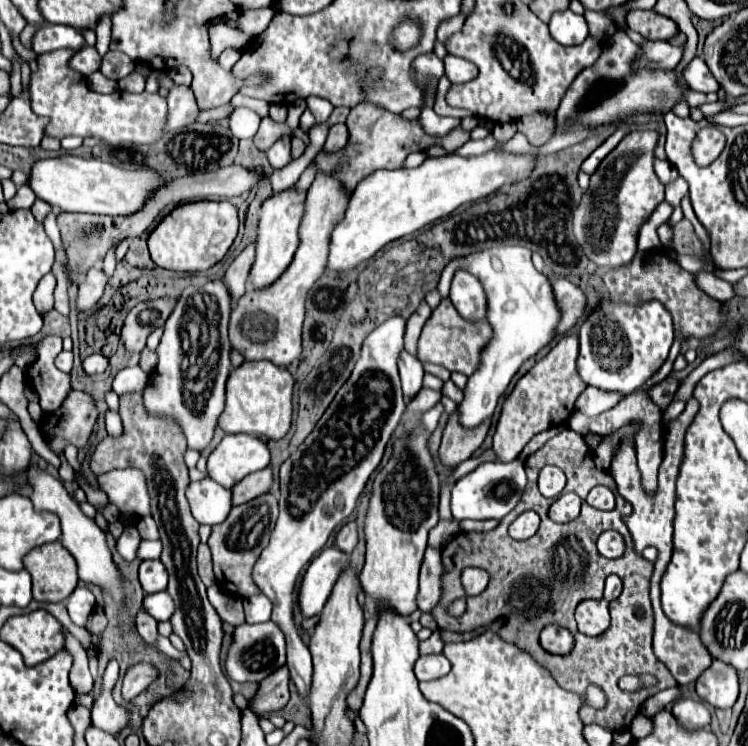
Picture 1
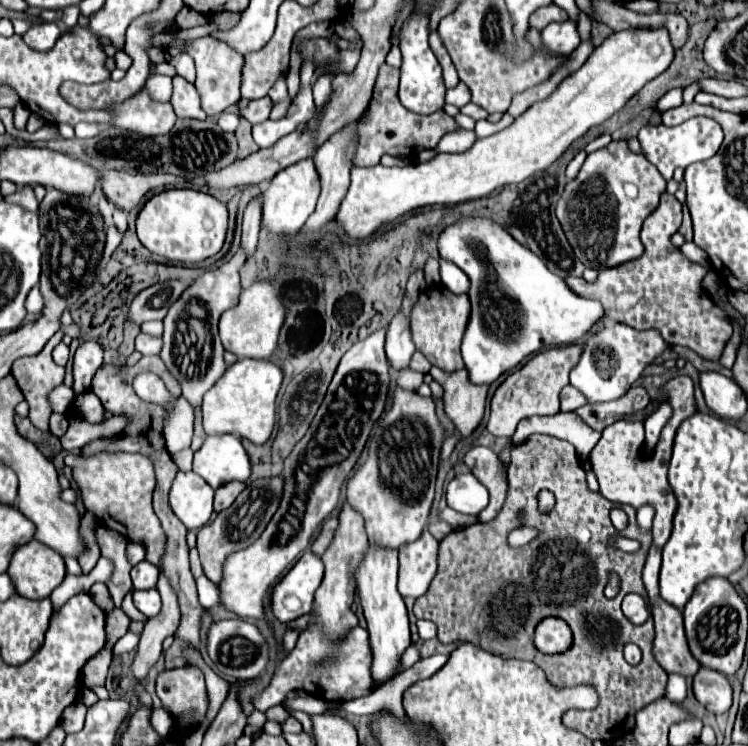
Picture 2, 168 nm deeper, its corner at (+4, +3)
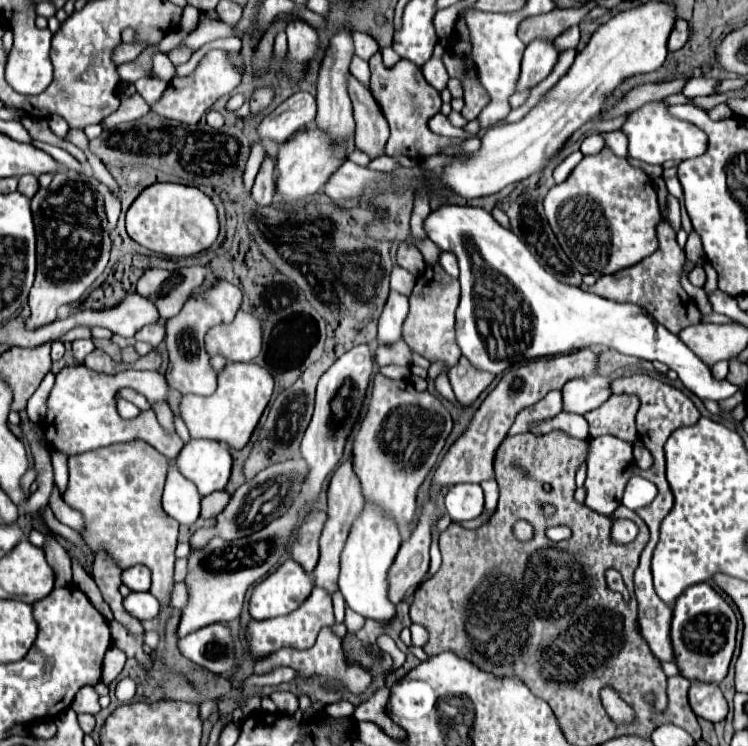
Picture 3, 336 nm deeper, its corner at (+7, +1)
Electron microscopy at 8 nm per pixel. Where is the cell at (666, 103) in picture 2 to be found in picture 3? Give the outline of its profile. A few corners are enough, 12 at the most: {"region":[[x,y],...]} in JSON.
{"region":[[687,78],[681,94],[687,98],[709,96],[717,80]]}

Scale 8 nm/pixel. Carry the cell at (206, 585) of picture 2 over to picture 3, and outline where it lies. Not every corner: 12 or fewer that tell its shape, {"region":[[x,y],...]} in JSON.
{"region":[[185,582],[175,584],[171,606],[185,608],[189,590]]}

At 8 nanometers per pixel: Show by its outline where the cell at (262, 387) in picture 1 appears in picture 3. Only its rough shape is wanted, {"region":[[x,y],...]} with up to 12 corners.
{"region":[[227,362],[213,396],[187,394],[191,438],[245,448],[273,394],[257,364]]}

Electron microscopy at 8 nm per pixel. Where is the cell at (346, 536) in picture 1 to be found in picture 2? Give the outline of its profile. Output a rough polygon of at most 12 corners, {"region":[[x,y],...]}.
{"region":[[328,518],[322,524],[320,534],[312,542],[310,550],[316,556],[332,542],[334,530],[338,526],[336,518]]}

